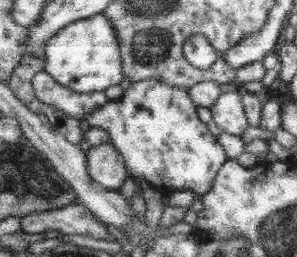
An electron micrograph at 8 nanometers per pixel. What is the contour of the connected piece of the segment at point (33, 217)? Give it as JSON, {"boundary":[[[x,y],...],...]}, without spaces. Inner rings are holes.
{"boundary":[[[81,203],[67,205],[61,209],[31,213],[20,219],[21,231],[45,233],[56,230],[63,234],[87,235],[95,239],[107,239],[109,229],[95,214]]]}

